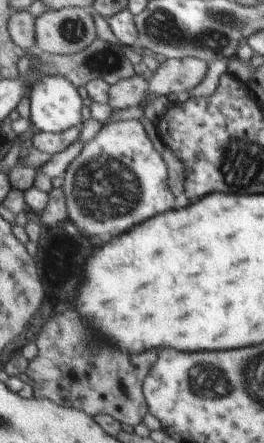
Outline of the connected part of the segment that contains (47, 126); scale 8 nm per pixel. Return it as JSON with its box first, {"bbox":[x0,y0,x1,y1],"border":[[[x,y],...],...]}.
{"bbox":[30,75,82,133],"border":[[[47,75],[31,87],[30,122],[40,132],[60,133],[81,125],[82,98],[77,87],[64,76]]]}

